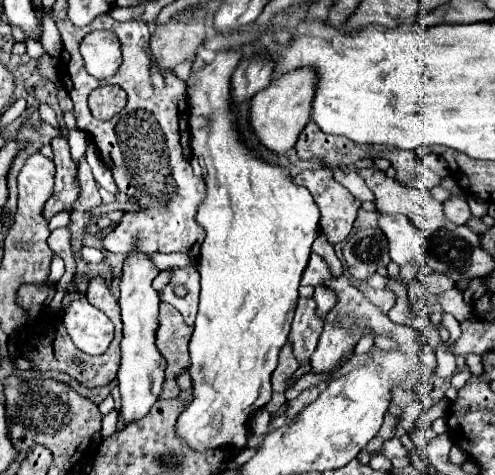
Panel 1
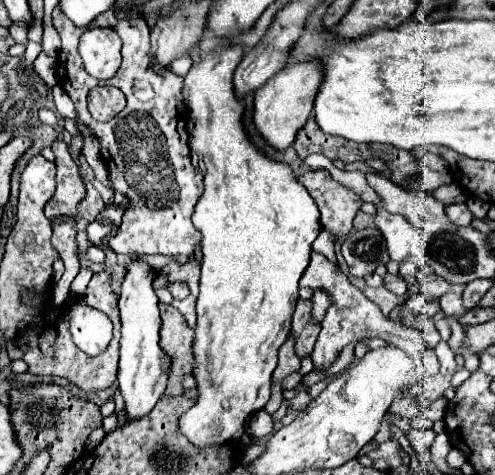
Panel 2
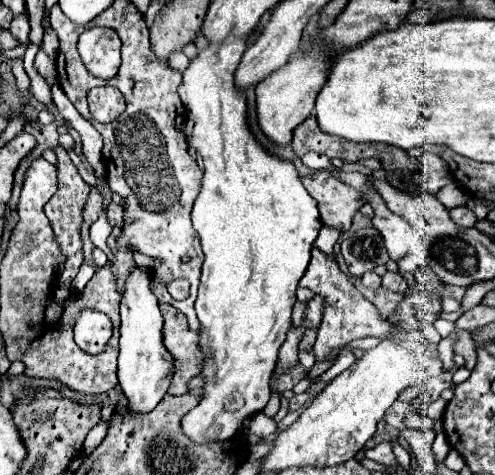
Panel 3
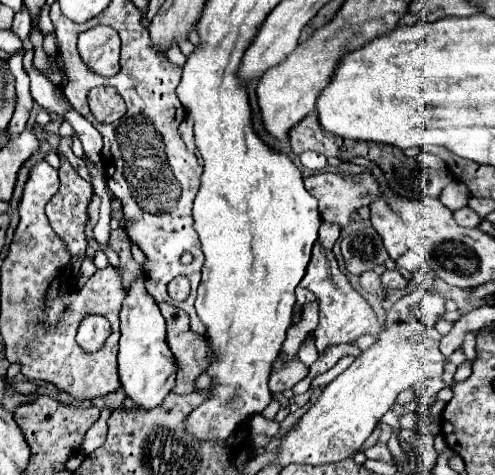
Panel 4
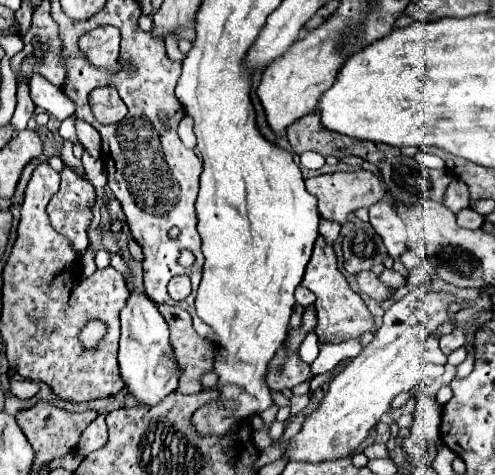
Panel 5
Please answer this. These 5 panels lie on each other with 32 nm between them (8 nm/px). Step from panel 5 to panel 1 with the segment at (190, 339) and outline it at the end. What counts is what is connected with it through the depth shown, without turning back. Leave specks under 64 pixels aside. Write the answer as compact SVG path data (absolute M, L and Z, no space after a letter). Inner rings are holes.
M160 302L160 328L156 334L156 344L162 356L168 360L164 392L160 394L160 398L176 398L180 394L176 378L188 370L190 336L192 336L192 326L184 322L180 312L170 304Z

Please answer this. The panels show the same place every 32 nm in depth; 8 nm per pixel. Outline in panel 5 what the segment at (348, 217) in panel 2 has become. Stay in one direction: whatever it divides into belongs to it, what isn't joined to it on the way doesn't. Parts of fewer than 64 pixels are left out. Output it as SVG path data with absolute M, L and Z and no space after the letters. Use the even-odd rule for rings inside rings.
M356 170L356 172L334 172L334 174L322 174L306 180L306 190L318 198L318 212L320 216L328 220L336 220L344 224L348 220L348 214L362 206L372 206L378 200L386 196L386 188L378 174L372 174L368 170Z

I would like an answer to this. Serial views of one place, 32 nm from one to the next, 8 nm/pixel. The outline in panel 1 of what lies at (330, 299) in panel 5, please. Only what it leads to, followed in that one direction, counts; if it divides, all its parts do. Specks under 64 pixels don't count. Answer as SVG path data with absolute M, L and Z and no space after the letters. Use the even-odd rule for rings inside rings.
M312 254L312 256L310 256L310 262L308 262L308 266L306 266L304 274L302 274L300 284L302 284L302 286L314 286L314 288L322 284L322 286L330 288L330 290L336 294L336 298L338 298L336 306L334 306L334 308L326 314L326 318L324 318L324 332L320 334L316 352L314 352L312 358L310 358L310 362L312 362L312 372L316 372L316 374L330 374L330 370L334 370L334 366L340 362L340 358L344 356L344 352L346 352L348 348L352 348L352 346L356 344L356 340L362 338L362 336L366 336L366 334L386 336L386 338L394 340L400 350L412 352L412 354L420 354L420 348L422 348L422 344L420 344L420 334L418 334L412 326L394 324L388 316L384 316L384 314L380 312L378 306L374 306L372 302L368 302L368 300L364 298L364 294L348 282L346 276L338 276L338 278L332 276L330 266L324 262L322 256L318 256L318 254Z

